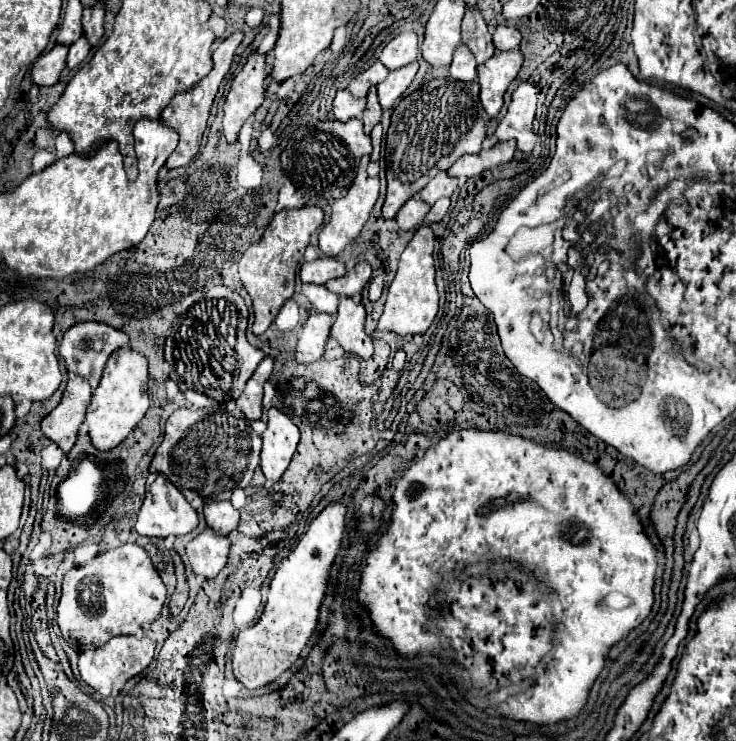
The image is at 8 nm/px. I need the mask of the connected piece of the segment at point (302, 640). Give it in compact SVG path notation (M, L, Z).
M336 501L330 503L310 523L300 543L278 567L270 583L266 607L260 621L254 627L244 629L236 635L236 647L232 651L234 675L248 689L260 689L278 679L298 661L300 653L308 647L310 639L318 629L320 607L330 587L330 571L342 547L344 535L346 535L346 505L342 501Z

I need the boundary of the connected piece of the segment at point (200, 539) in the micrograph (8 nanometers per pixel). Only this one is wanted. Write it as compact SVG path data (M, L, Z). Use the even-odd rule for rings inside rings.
M210 529L202 531L186 545L186 555L192 571L208 579L214 579L226 565L228 551L230 551L230 539L216 535Z

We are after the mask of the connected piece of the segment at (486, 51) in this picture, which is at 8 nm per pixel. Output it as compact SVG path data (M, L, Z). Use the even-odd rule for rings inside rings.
M468 9L462 19L462 43L474 53L478 63L484 63L494 55L492 35L478 9Z

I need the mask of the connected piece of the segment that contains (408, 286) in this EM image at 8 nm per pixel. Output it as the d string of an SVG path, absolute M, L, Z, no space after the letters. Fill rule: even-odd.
M424 225L410 239L398 265L398 273L388 289L388 299L384 303L384 313L378 321L380 331L392 331L400 337L404 335L424 335L438 313L438 289L434 271L434 231Z

